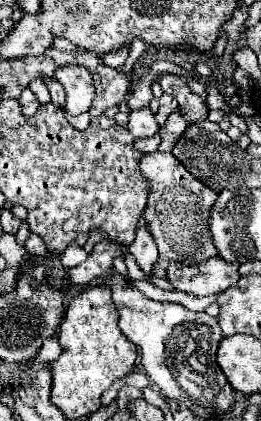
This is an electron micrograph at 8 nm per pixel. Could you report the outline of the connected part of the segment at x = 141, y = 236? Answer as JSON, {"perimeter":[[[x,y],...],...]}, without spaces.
{"perimeter":[[[139,228],[137,230],[137,236],[133,240],[133,244],[129,246],[131,254],[135,256],[139,268],[147,274],[147,276],[153,276],[153,264],[155,260],[159,258],[157,254],[157,246],[155,246],[155,240],[153,236],[145,230],[145,228]]]}

